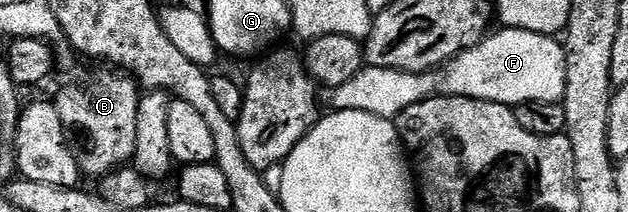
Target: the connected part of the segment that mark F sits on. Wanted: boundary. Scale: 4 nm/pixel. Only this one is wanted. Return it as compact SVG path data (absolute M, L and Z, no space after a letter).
M506 27L486 34L485 38L471 49L459 52L455 58L436 67L434 71L423 73L411 73L399 69L383 69L382 67L364 66L361 71L347 81L347 85L339 85L332 88L333 111L362 111L371 113L375 117L396 120L403 109L415 105L424 99L430 99L436 95L462 95L472 99L483 101L495 101L496 103L530 103L531 101L547 101L548 103L561 103L565 97L565 48L552 35L540 35L523 29Z

